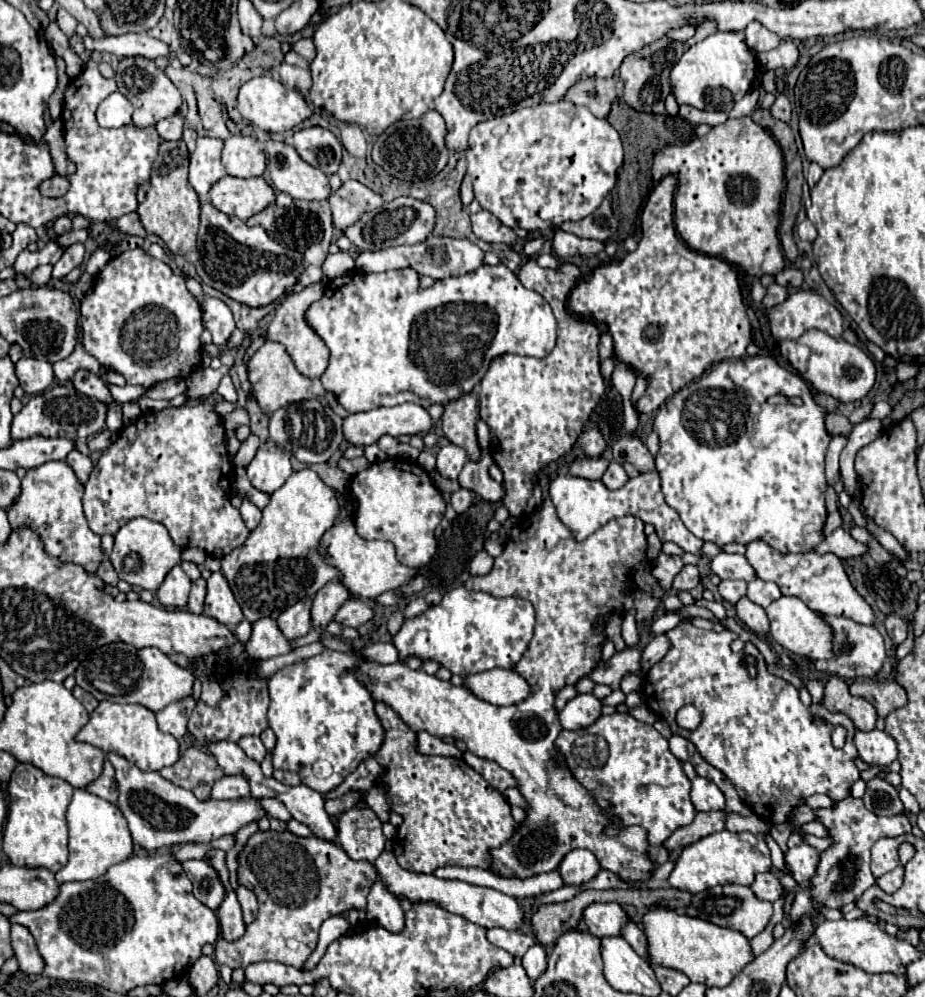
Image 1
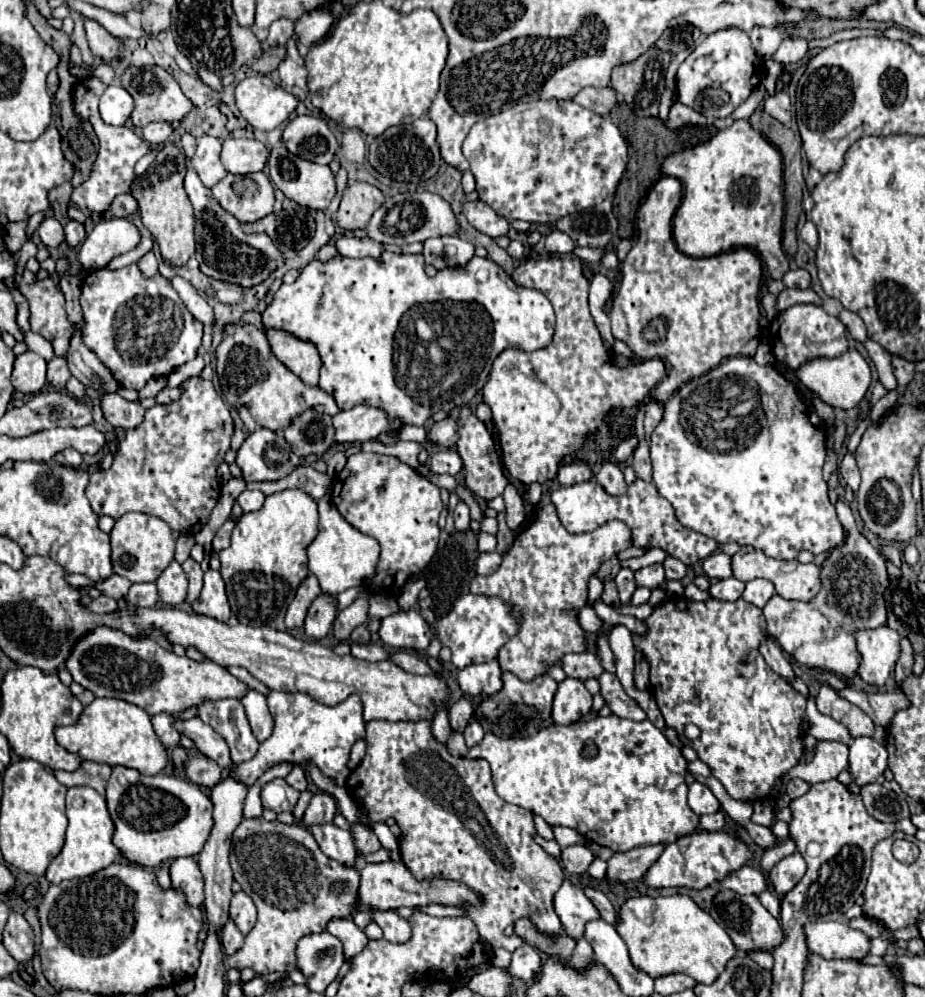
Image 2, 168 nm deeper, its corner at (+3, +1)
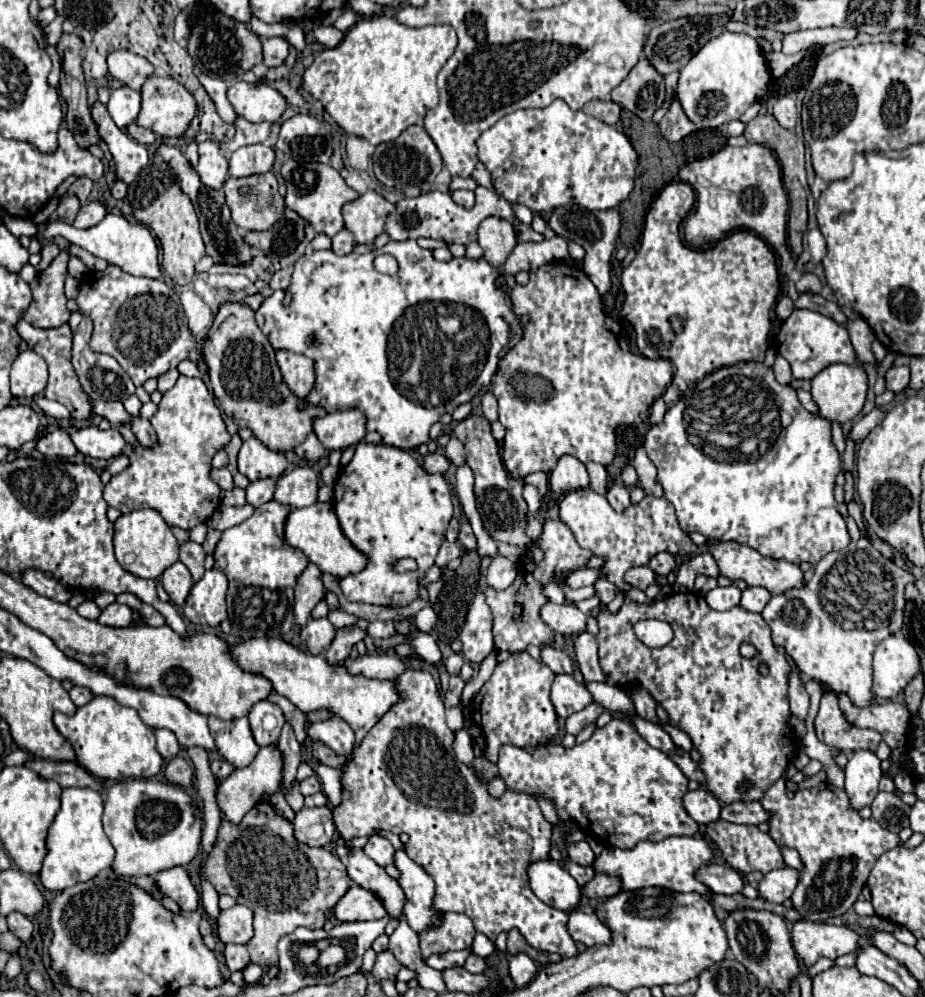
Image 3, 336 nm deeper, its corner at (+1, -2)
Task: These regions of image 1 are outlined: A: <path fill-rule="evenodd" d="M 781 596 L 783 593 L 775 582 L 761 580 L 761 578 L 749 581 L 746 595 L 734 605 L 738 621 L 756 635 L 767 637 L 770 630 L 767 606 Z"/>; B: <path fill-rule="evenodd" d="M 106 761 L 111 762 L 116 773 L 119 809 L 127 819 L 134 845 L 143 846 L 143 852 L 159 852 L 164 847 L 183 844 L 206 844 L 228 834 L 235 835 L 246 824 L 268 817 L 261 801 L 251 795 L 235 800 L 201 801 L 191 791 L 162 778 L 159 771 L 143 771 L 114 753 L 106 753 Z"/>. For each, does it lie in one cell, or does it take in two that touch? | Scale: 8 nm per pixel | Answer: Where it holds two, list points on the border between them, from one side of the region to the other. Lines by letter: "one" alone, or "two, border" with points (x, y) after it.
A: two, border (745, 595), (755, 602), (765, 609)
B: one

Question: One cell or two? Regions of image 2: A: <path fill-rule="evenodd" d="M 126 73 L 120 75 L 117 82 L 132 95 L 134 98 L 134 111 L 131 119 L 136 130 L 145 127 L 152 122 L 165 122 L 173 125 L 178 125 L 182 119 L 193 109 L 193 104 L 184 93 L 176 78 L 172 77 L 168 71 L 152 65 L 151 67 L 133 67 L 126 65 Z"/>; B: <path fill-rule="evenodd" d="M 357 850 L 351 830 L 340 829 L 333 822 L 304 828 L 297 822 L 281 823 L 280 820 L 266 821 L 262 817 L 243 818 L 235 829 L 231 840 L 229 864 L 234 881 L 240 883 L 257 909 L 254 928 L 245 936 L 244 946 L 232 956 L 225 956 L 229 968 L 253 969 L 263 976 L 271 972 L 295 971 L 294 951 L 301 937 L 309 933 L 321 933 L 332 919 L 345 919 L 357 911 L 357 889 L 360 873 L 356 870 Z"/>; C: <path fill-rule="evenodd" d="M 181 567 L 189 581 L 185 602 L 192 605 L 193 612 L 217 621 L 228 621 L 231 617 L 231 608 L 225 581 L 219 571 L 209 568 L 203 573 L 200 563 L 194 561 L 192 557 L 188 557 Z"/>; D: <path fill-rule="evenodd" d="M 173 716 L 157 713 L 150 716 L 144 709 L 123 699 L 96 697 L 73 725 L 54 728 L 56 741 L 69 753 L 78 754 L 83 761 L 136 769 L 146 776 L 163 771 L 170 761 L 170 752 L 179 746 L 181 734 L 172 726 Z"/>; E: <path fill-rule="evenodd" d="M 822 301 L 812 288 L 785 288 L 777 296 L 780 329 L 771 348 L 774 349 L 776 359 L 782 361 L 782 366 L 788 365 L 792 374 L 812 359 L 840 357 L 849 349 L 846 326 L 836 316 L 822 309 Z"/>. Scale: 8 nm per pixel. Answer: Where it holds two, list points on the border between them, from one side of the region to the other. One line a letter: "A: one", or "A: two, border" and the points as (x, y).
A: one
B: two, border (309, 828), (315, 843), (326, 854), (333, 860), (354, 868)
C: two, border (204, 573), (199, 595), (191, 604)
D: two, border (151, 716), (150, 721), (153, 732), (169, 753)
E: two, border (820, 306), (810, 303), (798, 303), (792, 304), (779, 312)

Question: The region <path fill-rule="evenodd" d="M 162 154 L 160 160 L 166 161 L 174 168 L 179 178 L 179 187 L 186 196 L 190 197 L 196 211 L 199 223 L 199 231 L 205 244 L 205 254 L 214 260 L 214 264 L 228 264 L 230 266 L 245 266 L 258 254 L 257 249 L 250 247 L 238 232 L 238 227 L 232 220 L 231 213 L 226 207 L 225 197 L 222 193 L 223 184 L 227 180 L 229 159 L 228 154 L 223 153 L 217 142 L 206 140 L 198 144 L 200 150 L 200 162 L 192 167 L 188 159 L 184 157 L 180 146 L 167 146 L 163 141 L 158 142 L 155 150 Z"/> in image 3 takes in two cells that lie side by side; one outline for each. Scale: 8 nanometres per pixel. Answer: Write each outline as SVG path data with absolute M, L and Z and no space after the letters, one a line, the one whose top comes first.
M209 139L198 144L198 150L200 150L200 162L195 166L195 170L200 180L207 188L222 190L225 180L229 177L228 154L223 153L217 142Z
M163 141L158 142L155 150L162 154L160 160L166 161L174 168L179 178L179 187L186 196L190 197L192 205L196 211L199 223L199 231L202 241L205 244L205 254L214 260L214 264L228 264L230 266L245 266L258 254L257 249L250 247L238 232L238 227L232 220L231 213L226 207L225 197L221 189L207 188L200 180L195 167L190 165L188 159L184 157L180 146L167 146Z

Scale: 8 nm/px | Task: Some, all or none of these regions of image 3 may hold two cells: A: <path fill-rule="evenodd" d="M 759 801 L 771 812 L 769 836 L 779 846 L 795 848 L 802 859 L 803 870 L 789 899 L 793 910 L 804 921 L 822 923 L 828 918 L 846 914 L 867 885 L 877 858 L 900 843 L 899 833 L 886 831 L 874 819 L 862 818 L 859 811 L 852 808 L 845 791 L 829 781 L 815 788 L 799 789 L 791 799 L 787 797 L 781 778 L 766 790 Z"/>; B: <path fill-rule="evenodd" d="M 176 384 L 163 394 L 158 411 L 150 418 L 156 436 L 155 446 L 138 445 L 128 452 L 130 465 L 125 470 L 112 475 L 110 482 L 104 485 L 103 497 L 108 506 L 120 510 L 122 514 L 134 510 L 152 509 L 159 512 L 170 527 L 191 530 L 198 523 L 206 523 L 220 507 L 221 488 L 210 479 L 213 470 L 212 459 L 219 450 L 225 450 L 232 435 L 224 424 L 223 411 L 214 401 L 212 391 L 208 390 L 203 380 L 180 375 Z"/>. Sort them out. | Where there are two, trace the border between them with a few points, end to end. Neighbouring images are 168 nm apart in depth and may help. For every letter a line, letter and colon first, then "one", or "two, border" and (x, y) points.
A: one
B: one

